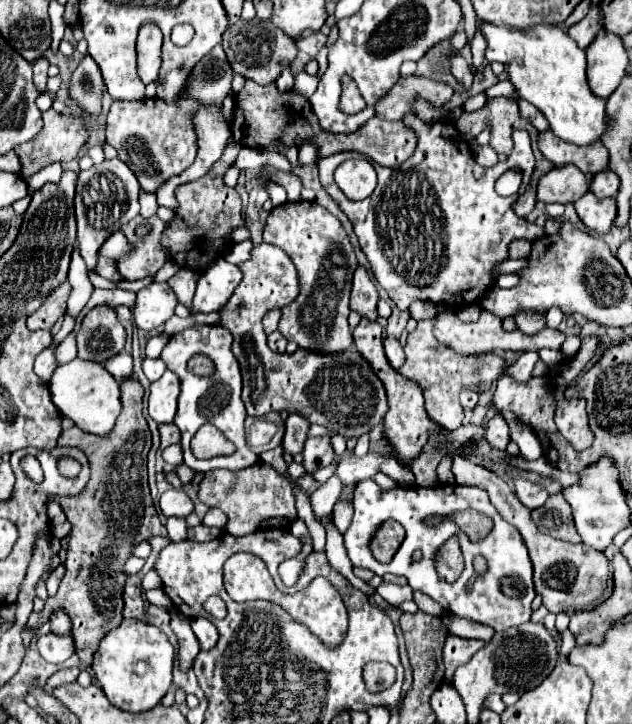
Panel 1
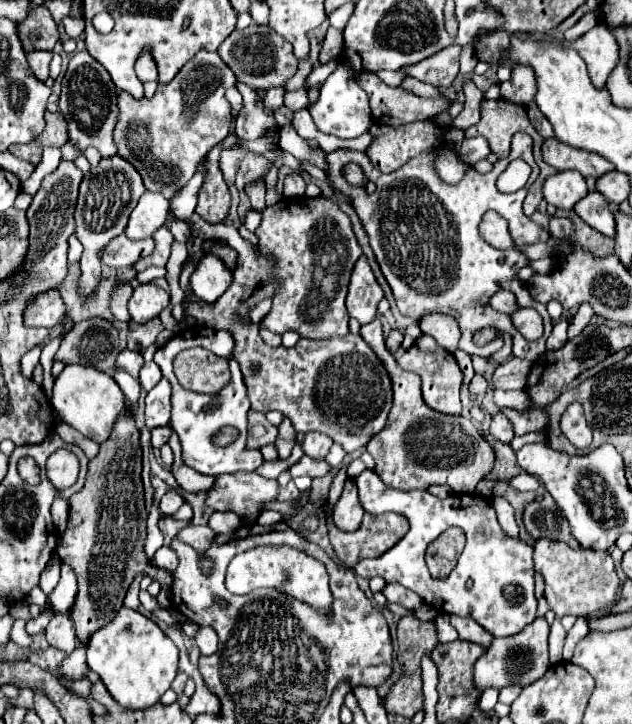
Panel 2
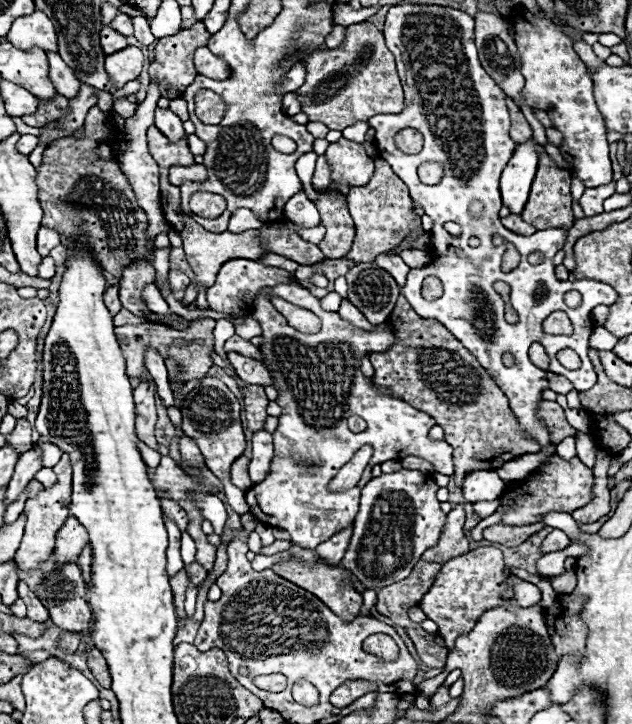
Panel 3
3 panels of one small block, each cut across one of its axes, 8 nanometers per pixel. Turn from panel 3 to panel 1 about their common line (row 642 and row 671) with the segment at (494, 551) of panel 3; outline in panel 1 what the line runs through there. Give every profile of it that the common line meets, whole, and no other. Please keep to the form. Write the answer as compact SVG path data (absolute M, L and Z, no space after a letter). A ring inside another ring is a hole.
M450 634L444 644L444 666L446 666L446 682L452 682L454 670L460 664L466 664L480 648L484 646L482 640L468 640Z

